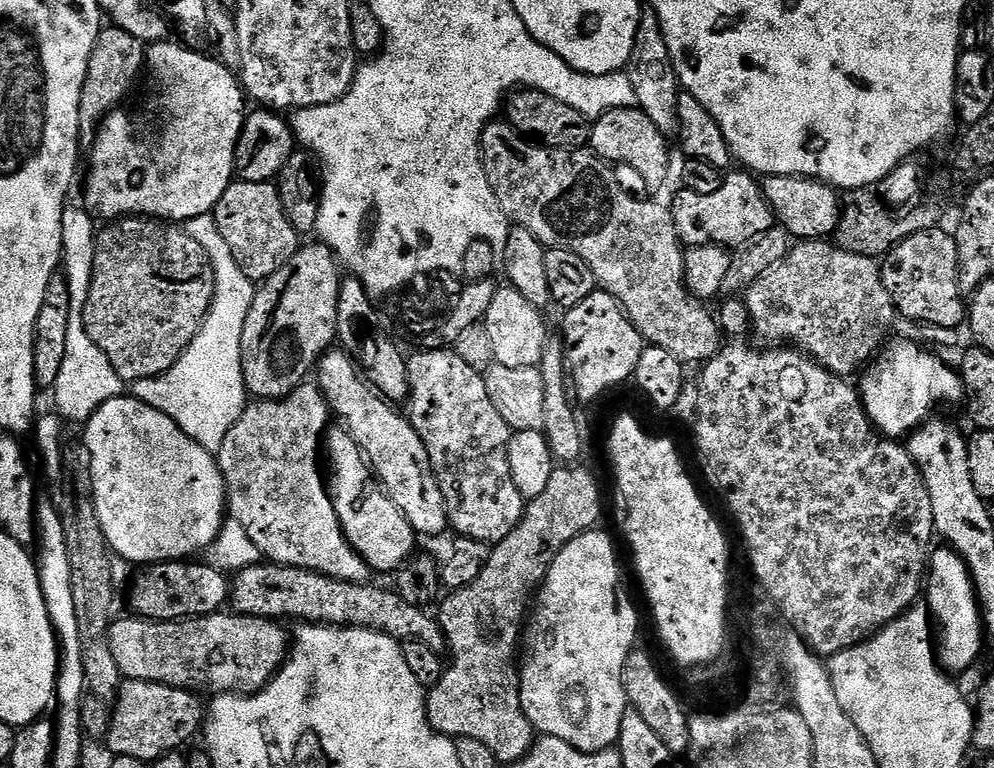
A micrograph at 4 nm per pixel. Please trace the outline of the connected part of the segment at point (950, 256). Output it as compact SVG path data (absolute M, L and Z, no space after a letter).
M943 227L926 229L924 232L912 234L889 250L882 257L884 265L878 268L880 284L888 295L888 300L908 320L913 320L919 326L930 328L959 329L966 320L966 304L960 290L960 267L956 250L956 237L951 231L943 232Z

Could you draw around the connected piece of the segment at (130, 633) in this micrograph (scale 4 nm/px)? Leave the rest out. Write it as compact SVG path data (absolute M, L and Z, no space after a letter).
M213 614L171 624L147 622L138 618L120 620L106 632L108 652L112 655L121 677L128 682L159 684L173 690L183 690L193 694L204 687L211 694L251 694L260 691L274 676L282 662L282 652L276 649L272 640L282 632L277 623L254 616L222 616Z

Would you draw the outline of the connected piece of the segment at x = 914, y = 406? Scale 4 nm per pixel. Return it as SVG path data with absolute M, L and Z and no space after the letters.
M896 340L886 348L875 357L874 362L863 369L858 391L865 413L872 424L885 437L904 438L933 415L932 407L935 404L942 403L955 392L957 395L958 376L934 353L927 352L932 350L927 347L919 348L912 340Z

